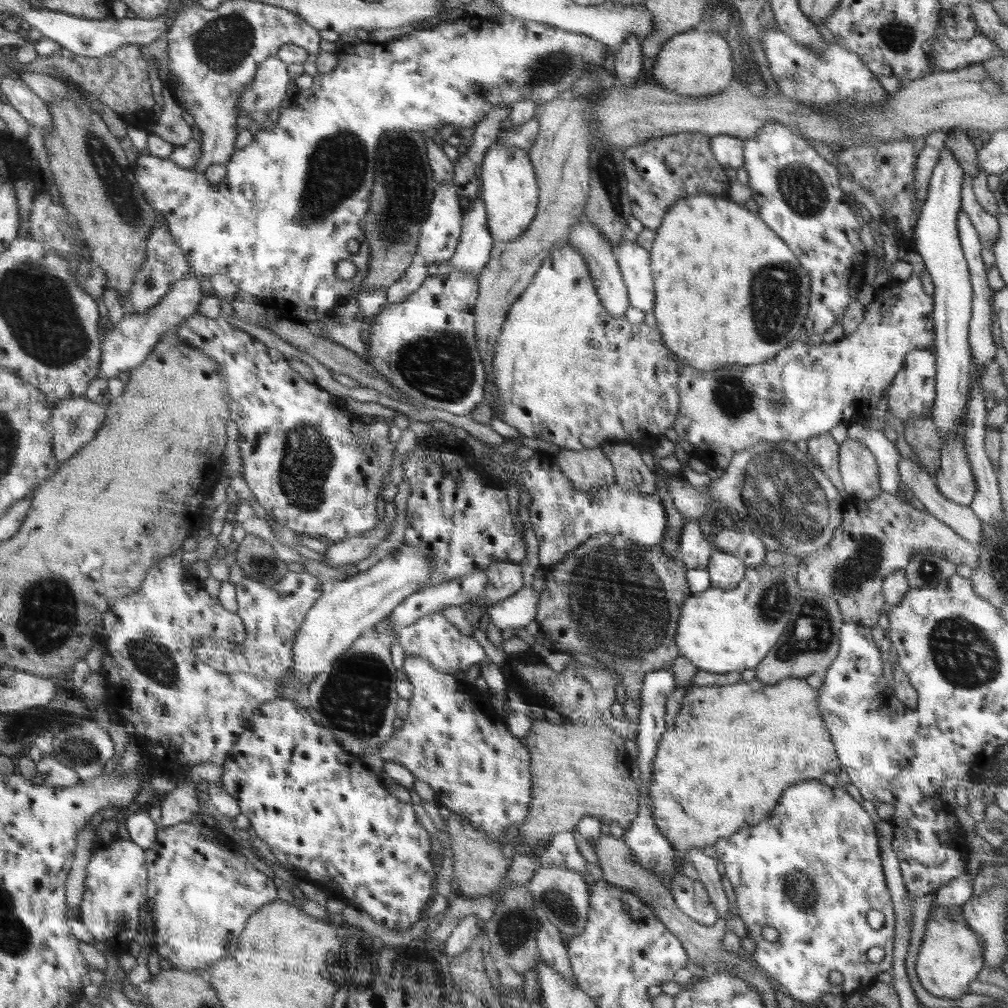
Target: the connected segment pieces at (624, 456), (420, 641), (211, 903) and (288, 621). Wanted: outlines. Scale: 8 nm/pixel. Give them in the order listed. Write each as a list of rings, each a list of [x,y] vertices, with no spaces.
[[[626,443],[604,444],[601,449],[614,463],[618,485],[646,494],[656,493],[656,473],[642,461],[642,450]]]
[[[433,612],[419,618],[414,624],[398,631],[398,644],[406,656],[421,656],[440,672],[449,673],[464,671],[473,664],[484,662],[484,649],[469,633],[459,631],[441,612]]]
[[[184,822],[164,828],[154,847],[146,850],[150,887],[146,907],[153,912],[158,952],[166,960],[174,962],[176,968],[190,972],[197,968],[205,969],[218,960],[236,954],[242,946],[241,936],[248,920],[276,898],[274,882],[258,872],[248,860],[240,860],[238,852],[232,854],[232,848],[218,838],[218,833],[218,830],[204,823]]]
[[[302,571],[288,574],[275,585],[267,586],[260,580],[244,578],[236,585],[239,615],[246,625],[246,638],[241,642],[232,642],[221,638],[200,638],[203,643],[198,646],[200,658],[220,672],[241,672],[255,677],[280,678],[293,666],[294,642],[304,624],[305,616],[313,608],[326,587],[318,577]]]

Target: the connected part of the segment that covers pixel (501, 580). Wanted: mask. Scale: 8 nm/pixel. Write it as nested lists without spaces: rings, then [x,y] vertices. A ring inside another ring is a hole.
[[[496,561],[485,568],[488,584],[484,595],[489,602],[500,602],[517,593],[523,587],[519,562]]]

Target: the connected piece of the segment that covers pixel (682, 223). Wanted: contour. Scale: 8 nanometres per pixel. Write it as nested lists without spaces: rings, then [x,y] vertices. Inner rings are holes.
[[[697,194],[690,198],[683,198],[671,206],[664,215],[660,227],[657,229],[657,237],[653,248],[653,285],[655,291],[654,316],[657,329],[662,333],[668,347],[677,353],[682,365],[690,366],[700,371],[714,371],[732,365],[742,367],[762,365],[767,360],[774,359],[786,346],[792,345],[796,340],[802,322],[805,322],[806,310],[808,310],[808,296],[810,296],[810,283],[812,280],[806,270],[802,268],[801,260],[797,254],[792,253],[782,238],[770,229],[764,220],[760,220],[756,214],[742,204],[734,204],[724,198],[712,198],[709,194]]]

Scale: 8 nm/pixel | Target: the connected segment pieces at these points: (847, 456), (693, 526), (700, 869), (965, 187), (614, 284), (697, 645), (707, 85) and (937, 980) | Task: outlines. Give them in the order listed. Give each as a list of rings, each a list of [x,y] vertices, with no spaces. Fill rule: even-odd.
[[[850,437],[839,445],[839,473],[851,498],[874,499],[882,490],[875,456],[865,444]]]
[[[696,519],[687,520],[681,534],[678,558],[685,561],[688,570],[704,569],[704,566],[708,564],[708,560],[711,559],[712,546],[704,538],[704,534],[702,534],[702,530],[698,526],[699,522]]]
[[[690,849],[687,859],[696,868],[699,880],[703,881],[705,888],[710,893],[712,903],[716,905],[718,913],[720,913],[720,918],[724,920],[729,911],[729,906],[722,882],[724,875],[718,873],[716,869],[718,861],[706,856],[702,849]]]
[[[969,173],[962,176],[960,189],[961,208],[970,217],[974,230],[978,234],[982,248],[993,248],[993,244],[999,238],[999,220],[997,215],[986,212],[976,200],[973,191],[973,177]]]
[[[584,214],[582,220],[574,228],[571,239],[568,242],[570,247],[574,247],[578,253],[582,254],[587,264],[589,264],[590,274],[593,276],[597,287],[598,297],[601,298],[601,304],[613,317],[624,317],[629,306],[629,289],[624,281],[620,266],[617,264],[616,253],[613,246],[606,240],[604,234],[600,233],[598,228],[594,228]]]
[[[762,562],[757,567],[750,567],[745,578],[733,589],[711,586],[704,592],[691,594],[681,608],[681,618],[677,624],[678,654],[690,660],[698,669],[716,674],[734,671],[742,673],[755,669],[788,626],[793,605],[801,592],[803,590],[792,570],[788,570],[786,566],[770,566]]]
[[[694,28],[676,35],[666,42],[657,56],[656,68],[649,79],[664,88],[672,88],[681,96],[714,96],[733,85],[735,78],[734,59],[726,39],[716,33],[708,33]]]
[[[962,905],[957,906],[949,906],[948,908],[932,908],[929,911],[929,916],[927,917],[926,921],[926,928],[925,933],[920,945],[920,950],[918,951],[916,962],[915,962],[915,971],[917,974],[917,977],[919,978],[920,984],[923,986],[924,990],[928,992],[928,994],[932,994],[932,996],[936,996],[936,998],[942,998],[942,999],[960,999],[966,992],[968,992],[968,984],[970,982],[974,982],[976,980],[976,974],[982,970],[982,952],[980,952],[980,946],[978,946],[978,940],[976,940],[976,936],[974,936],[974,932],[968,928],[968,920],[964,920],[962,918],[962,912],[958,910],[958,907],[962,907]]]

